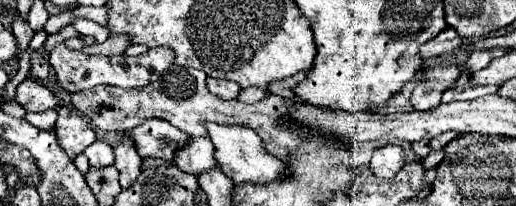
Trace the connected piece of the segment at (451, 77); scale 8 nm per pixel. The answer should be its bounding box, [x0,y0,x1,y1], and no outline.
[411,64,462,110]

